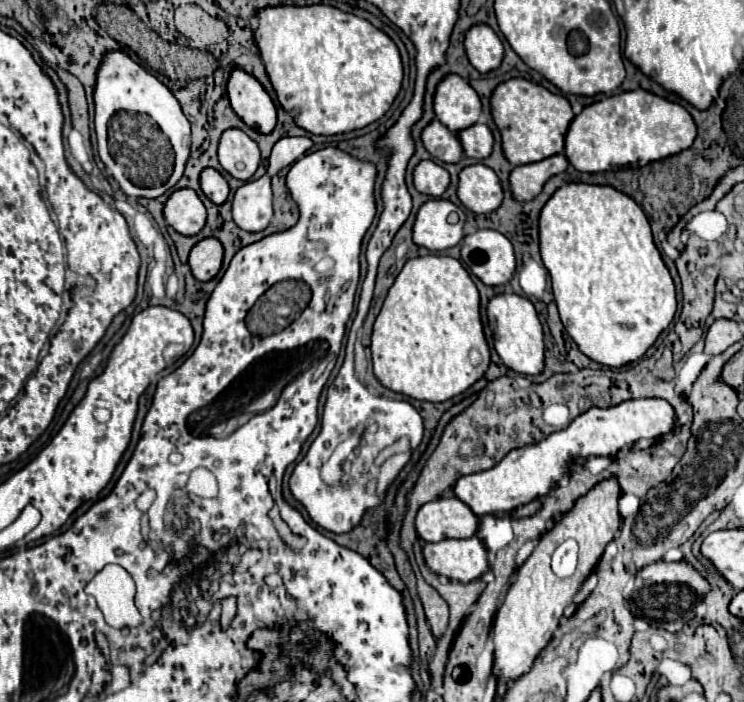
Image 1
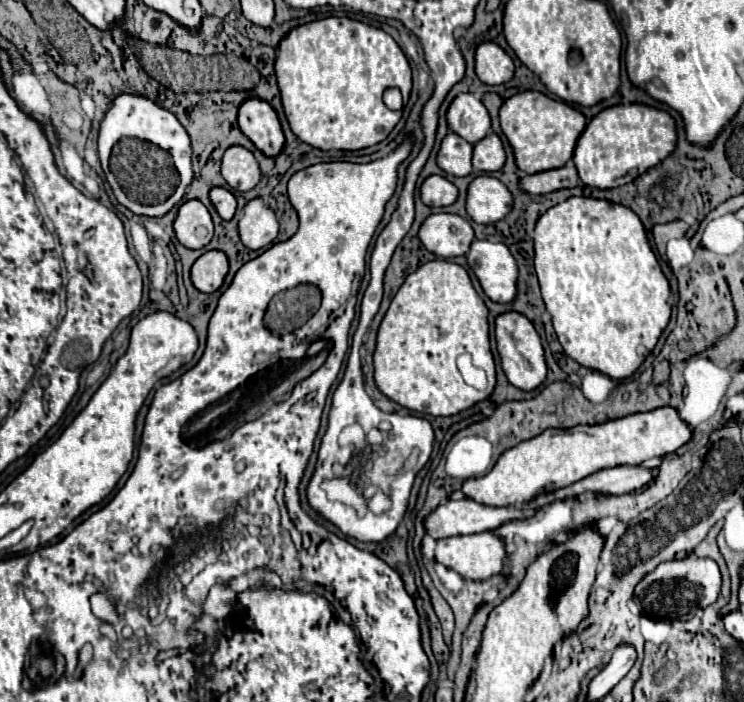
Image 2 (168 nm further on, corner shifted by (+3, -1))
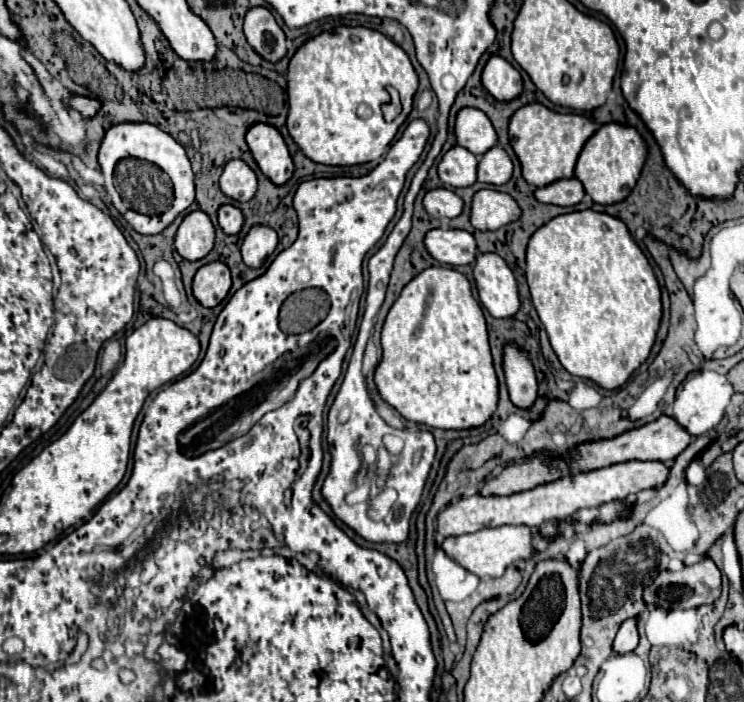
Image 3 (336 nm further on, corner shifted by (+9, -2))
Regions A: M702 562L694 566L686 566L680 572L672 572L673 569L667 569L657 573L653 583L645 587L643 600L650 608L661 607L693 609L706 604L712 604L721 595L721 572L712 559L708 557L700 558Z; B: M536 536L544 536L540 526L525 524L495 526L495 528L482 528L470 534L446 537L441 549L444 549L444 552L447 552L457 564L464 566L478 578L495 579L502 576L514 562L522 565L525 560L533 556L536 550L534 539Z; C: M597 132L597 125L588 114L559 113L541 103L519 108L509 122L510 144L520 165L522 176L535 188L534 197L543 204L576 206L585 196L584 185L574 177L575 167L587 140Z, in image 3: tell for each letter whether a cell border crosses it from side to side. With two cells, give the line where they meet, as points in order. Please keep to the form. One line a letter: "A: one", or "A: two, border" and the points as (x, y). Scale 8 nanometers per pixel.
A: one
B: one
C: two, border (573, 177), (557, 179), (552, 183), (535, 189)

